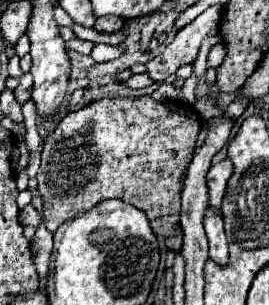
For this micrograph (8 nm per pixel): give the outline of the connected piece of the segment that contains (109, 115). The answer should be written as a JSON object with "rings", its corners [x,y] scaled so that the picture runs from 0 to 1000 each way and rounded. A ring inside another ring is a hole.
{"rings":[[[379,315],[327,348],[253,367],[186,452],[164,466],[156,538],[141,557],[141,623],[164,656],[171,748],[201,761],[238,721],[335,689],[394,649],[446,649],[543,695],[580,774],[632,774],[669,721],[669,570],[714,518],[743,380],[677,334],[580,334],[558,315],[454,321]]]}

